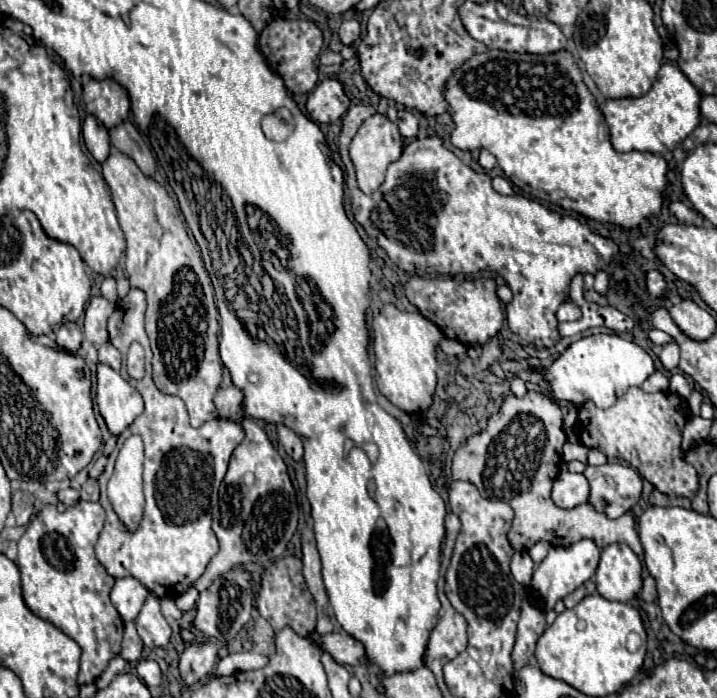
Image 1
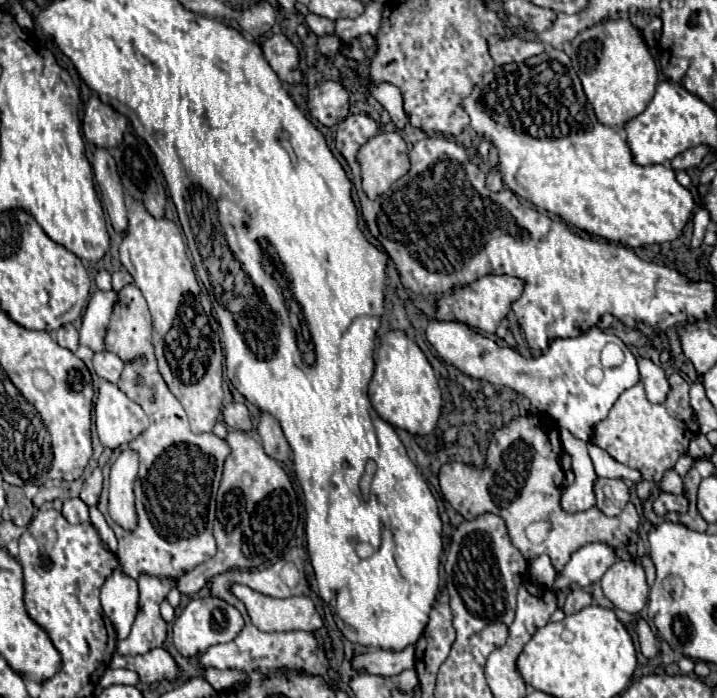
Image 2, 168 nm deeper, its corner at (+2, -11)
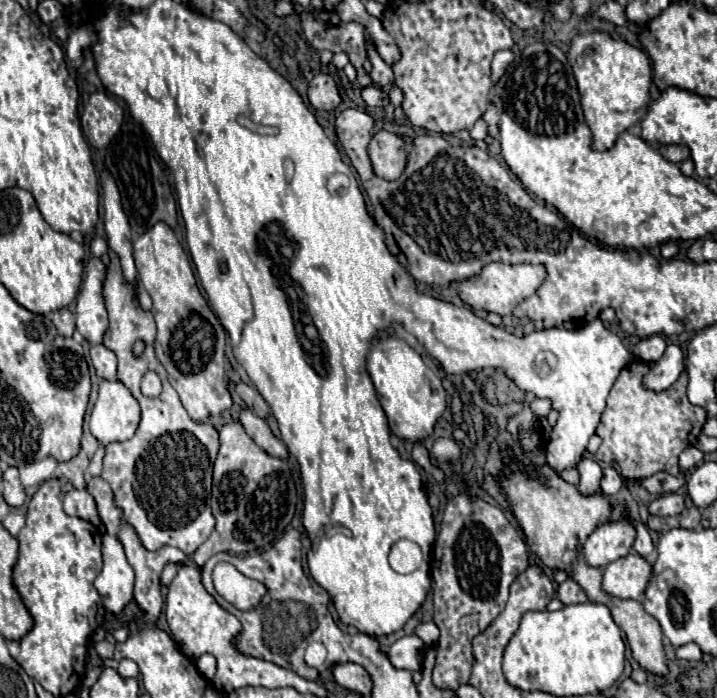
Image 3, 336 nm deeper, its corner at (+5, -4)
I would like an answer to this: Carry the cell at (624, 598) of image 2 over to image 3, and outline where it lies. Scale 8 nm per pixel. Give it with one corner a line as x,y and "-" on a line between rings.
628,553
626,557
610,563
602,575
604,593
618,599
638,599
644,593
652,575
652,567
638,553

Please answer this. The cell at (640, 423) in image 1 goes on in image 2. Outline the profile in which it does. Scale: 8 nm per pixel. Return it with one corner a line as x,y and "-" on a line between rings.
678,373
668,380
671,390
665,404
651,404
645,398
643,384
637,382
619,396
609,416
595,426
593,434
593,444
607,450
617,462
639,470
643,480
653,482
661,482
663,474
675,466
677,458
687,452
689,442
699,434
699,426
689,405
690,385

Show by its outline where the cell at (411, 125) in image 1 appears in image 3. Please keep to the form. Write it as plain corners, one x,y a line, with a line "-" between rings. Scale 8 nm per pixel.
366,41
366,49
368,49
368,57
370,57
370,61
372,61
372,71
370,71
372,85
378,87
378,89
382,89
382,91
388,95
388,99
390,99
390,103
392,103
394,107
400,107
402,101
404,101
404,93
402,93
402,89
394,83
392,67
380,59
380,55
376,53
376,49
374,49
374,45
372,45
370,41

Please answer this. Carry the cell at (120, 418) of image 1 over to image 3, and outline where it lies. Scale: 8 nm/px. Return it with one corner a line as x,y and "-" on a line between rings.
102,381
98,399
90,413
90,431
102,443
126,441
136,433
140,407
120,381

